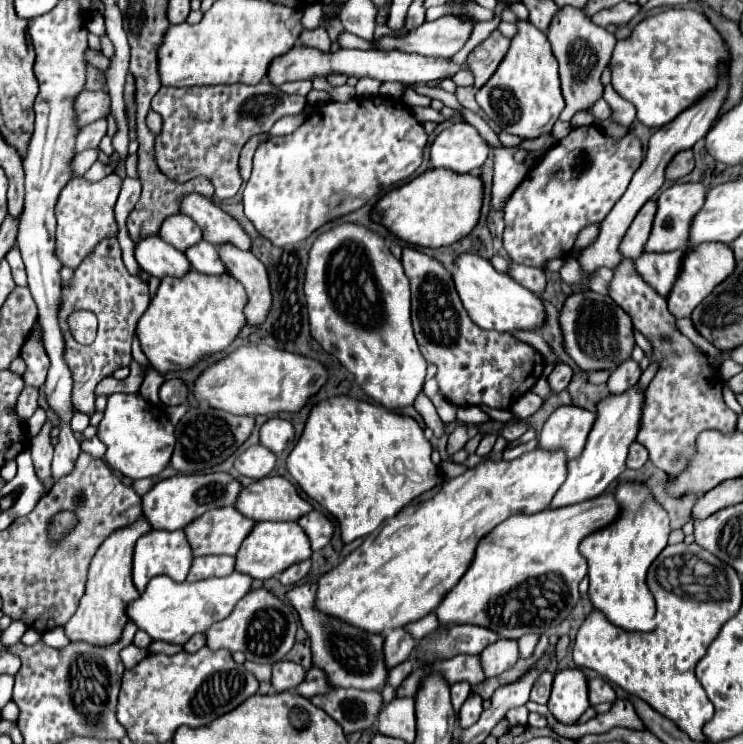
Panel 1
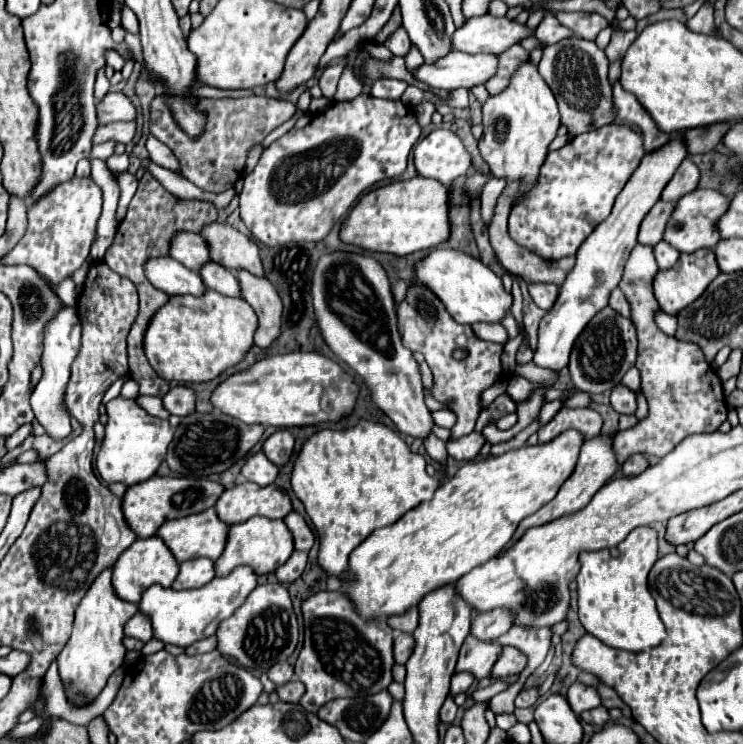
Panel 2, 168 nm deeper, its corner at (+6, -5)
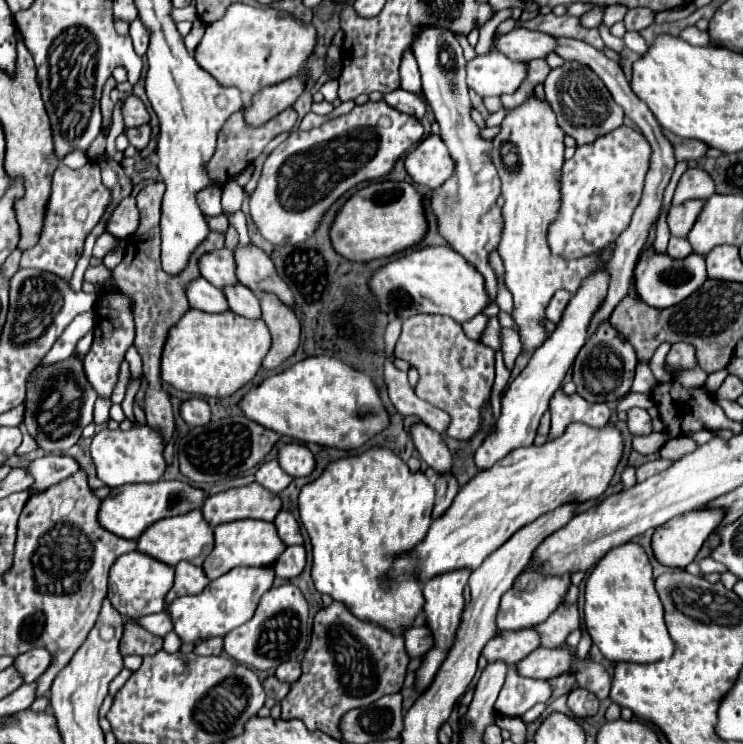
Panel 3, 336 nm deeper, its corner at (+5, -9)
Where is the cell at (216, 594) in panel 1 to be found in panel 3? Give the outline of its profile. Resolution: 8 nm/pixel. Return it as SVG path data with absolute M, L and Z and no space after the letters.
M238 567L228 571L226 575L212 581L202 593L190 597L176 597L166 605L166 613L172 619L174 633L182 639L182 643L198 643L212 637L224 637L228 631L240 627L254 615L254 607L258 599L272 587L274 569L272 567Z

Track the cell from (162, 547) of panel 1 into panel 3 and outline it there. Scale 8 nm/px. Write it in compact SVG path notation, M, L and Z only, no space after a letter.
M132 551L132 553L118 557L114 567L110 569L108 599L126 619L136 619L136 617L142 617L148 613L160 613L166 605L164 597L170 591L172 583L174 583L174 567L170 567L142 551Z

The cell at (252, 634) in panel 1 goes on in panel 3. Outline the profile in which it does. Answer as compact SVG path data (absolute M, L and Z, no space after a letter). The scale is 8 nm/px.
M292 583L272 587L260 597L256 613L242 627L236 627L224 637L224 651L238 663L272 673L278 665L286 661L298 661L310 643L310 623L308 623L308 603L300 589Z

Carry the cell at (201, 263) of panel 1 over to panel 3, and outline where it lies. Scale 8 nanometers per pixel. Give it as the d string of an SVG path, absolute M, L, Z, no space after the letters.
M242 283L226 285L226 287L222 287L222 293L226 295L226 301L228 301L228 305L230 305L230 309L234 313L250 317L250 319L258 319L260 317L258 297L248 287L244 287Z

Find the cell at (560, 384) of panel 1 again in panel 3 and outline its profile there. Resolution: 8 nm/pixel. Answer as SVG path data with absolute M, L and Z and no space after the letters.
M490 317L490 323L482 335L482 343L486 343L488 347L492 347L494 351L500 351L502 349L502 343L500 343L500 337L502 337L502 325L498 321L498 317Z

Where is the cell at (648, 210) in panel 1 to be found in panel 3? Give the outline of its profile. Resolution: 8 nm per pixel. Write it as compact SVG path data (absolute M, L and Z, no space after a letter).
M700 199L698 201L686 201L686 203L678 205L678 207L672 205L670 211L668 211L668 217L666 217L670 235L672 237L686 237L690 227L694 225L702 205L704 205L704 201L700 201Z

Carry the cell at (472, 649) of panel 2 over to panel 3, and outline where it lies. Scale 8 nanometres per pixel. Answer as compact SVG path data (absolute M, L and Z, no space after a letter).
M522 629L514 633L502 633L502 637L490 639L482 649L482 655L488 659L488 663L504 661L508 665L514 665L536 647L540 647L538 633L532 629Z

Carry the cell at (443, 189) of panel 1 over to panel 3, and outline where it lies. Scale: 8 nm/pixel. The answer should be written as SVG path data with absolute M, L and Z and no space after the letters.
M378 181L360 189L344 203L330 229L330 239L342 257L350 261L372 261L418 245L426 233L424 195L406 181Z

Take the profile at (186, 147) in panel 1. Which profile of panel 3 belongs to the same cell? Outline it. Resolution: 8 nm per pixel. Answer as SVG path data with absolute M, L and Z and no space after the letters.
M288 107L288 109L284 109L280 115L272 117L270 121L266 121L266 123L254 127L254 125L248 125L248 123L246 123L246 119L244 119L244 109L232 113L232 115L226 119L224 127L220 129L220 133L218 133L218 145L216 145L214 157L206 163L206 175L208 175L208 179L210 179L214 185L218 185L220 189L224 189L226 183L234 181L246 167L250 167L250 165L254 163L254 159L264 151L264 147L266 147L276 135L280 135L282 131L292 129L292 127L296 125L296 119L298 119L296 111L294 111L292 107Z

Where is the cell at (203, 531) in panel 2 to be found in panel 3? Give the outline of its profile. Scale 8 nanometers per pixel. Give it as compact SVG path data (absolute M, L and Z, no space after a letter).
M190 511L190 515L180 515L174 519L162 519L154 527L148 527L144 535L138 539L138 549L146 555L154 555L154 559L176 565L180 561L188 561L192 565L202 565L204 559L214 549L214 529L202 517L202 511Z

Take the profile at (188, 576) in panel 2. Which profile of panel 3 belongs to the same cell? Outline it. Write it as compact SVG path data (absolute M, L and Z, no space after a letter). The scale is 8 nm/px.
M178 563L176 565L176 579L172 589L166 595L166 601L172 601L182 595L198 595L204 591L204 587L210 583L202 567L196 567L192 563Z

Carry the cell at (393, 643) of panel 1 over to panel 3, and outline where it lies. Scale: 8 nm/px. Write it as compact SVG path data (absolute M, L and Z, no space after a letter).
M412 627L404 633L404 645L408 657L422 657L432 647L432 635L428 627Z

